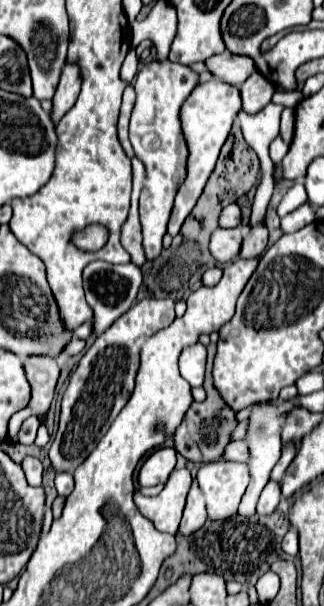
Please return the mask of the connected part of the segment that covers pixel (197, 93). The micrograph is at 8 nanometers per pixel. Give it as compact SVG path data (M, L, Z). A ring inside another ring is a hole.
M220 79L198 85L192 91L192 95L186 99L186 103L180 111L180 121L182 121L184 137L188 141L190 157L188 157L188 175L186 175L186 181L182 183L182 187L178 189L174 209L172 209L172 217L170 217L170 223L168 223L168 233L172 237L176 237L180 233L184 219L192 213L196 199L200 199L200 191L204 191L204 183L208 183L208 175L212 175L212 171L216 167L216 159L220 155L224 139L228 139L228 133L230 133L232 123L234 123L236 115L240 113L240 109L242 109L240 89L228 85Z

